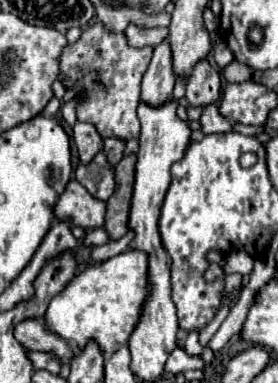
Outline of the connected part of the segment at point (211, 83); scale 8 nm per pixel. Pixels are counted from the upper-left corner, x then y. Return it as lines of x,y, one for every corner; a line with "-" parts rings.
206,58
192,68
186,86
186,100
192,106
206,106
220,100
220,74

